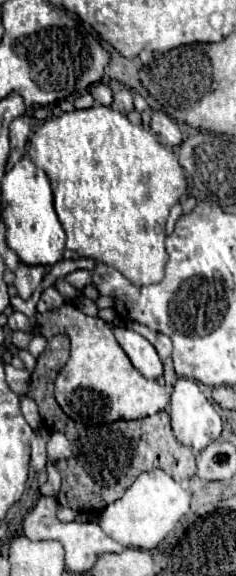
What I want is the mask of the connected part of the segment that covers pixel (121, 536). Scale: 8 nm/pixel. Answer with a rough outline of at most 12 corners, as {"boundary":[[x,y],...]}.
{"boundary":[[163,470],[141,472],[99,526],[153,550],[191,494]]}

